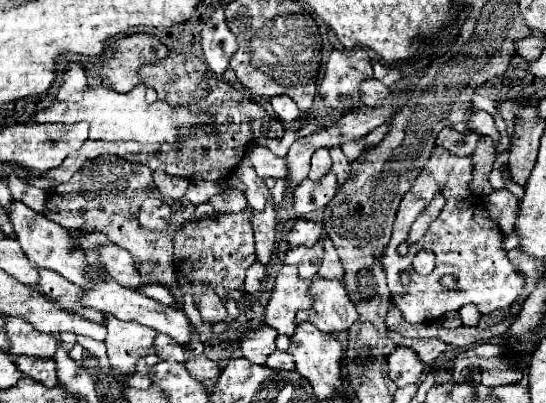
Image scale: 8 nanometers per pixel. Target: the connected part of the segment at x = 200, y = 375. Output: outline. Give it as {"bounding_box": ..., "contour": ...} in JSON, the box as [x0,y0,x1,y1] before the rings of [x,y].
{"bounding_box":[186,355,220,381],"contour":[[[204,355],[194,357],[194,359],[188,359],[188,361],[186,361],[186,369],[188,369],[188,373],[190,373],[194,379],[200,379],[200,381],[214,379],[214,377],[220,375],[218,363],[206,359]]]}

